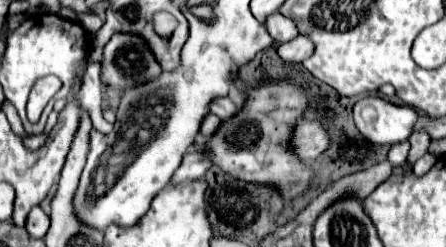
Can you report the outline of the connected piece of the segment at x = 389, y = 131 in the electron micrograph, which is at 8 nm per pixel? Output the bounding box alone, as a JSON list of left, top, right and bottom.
[354,97,418,143]

